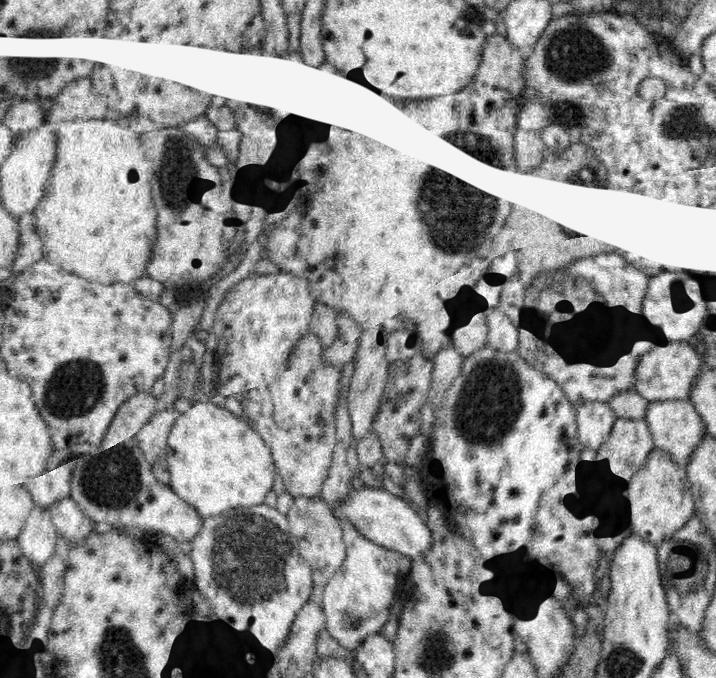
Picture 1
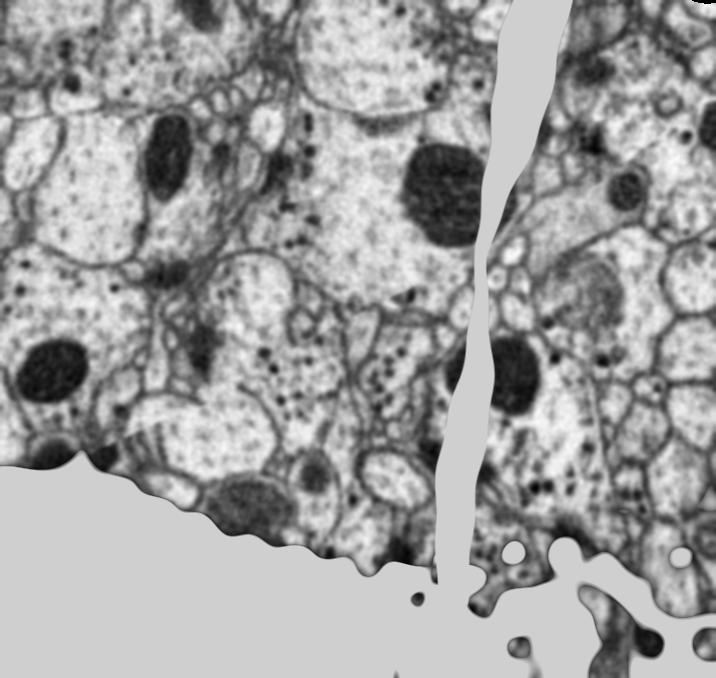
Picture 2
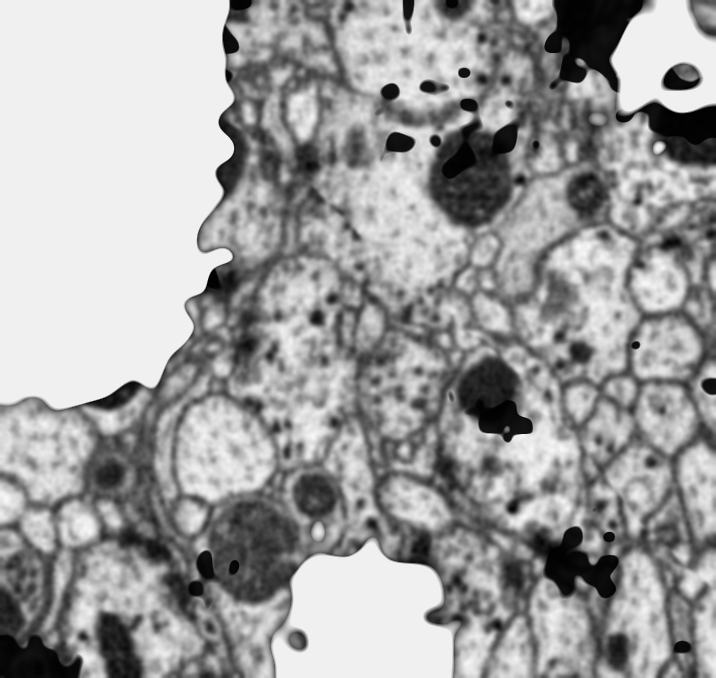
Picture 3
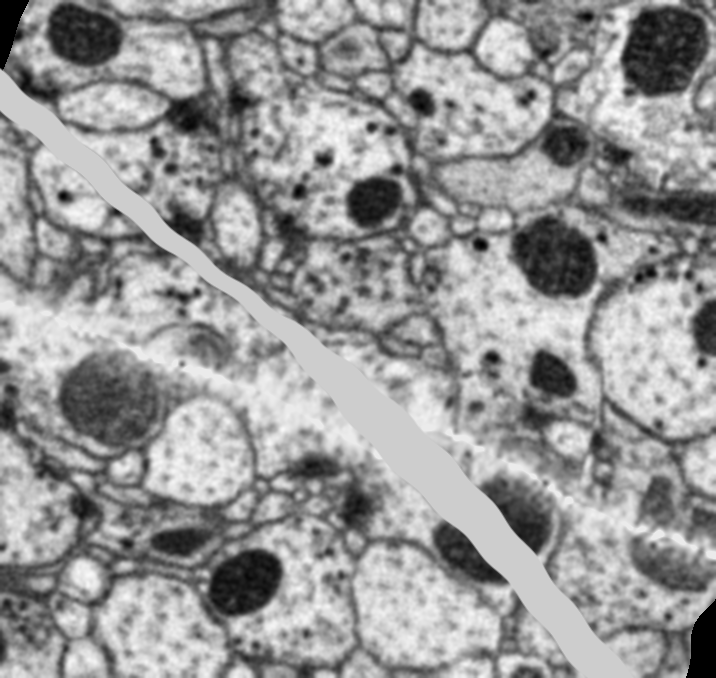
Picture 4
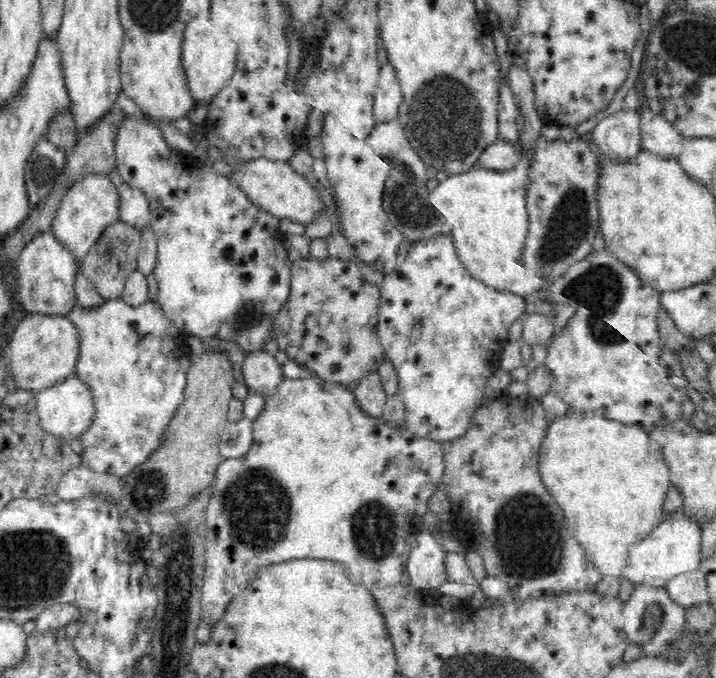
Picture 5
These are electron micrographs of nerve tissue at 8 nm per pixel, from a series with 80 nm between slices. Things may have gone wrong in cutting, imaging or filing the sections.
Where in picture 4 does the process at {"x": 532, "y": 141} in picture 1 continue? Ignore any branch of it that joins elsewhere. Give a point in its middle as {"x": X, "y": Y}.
{"x": 593, "y": 188}

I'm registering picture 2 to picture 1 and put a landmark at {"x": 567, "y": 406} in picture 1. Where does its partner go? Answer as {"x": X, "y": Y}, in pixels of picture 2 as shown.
{"x": 584, "y": 385}

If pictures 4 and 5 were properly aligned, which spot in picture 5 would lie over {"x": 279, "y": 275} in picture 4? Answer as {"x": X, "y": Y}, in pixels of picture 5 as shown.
{"x": 334, "y": 245}

